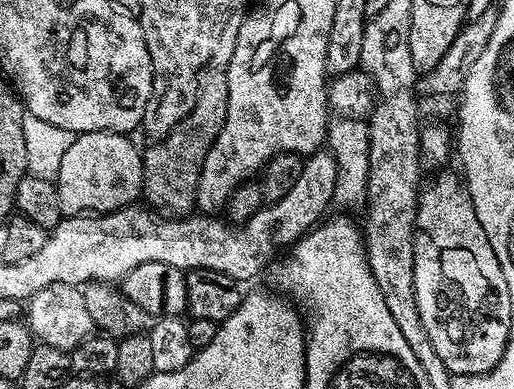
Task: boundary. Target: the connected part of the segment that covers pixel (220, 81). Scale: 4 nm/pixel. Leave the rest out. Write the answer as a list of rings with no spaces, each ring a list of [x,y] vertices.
[[[223,70],[208,72],[199,86],[199,97],[177,126],[163,140],[152,143],[143,157],[142,199],[152,209],[171,218],[186,216],[196,207],[195,191],[201,178],[201,166],[205,166],[205,154],[215,144],[217,134],[225,126],[225,118],[231,110],[231,82]]]

